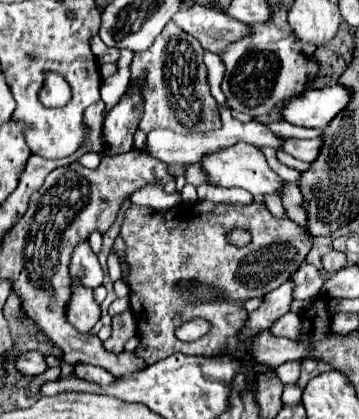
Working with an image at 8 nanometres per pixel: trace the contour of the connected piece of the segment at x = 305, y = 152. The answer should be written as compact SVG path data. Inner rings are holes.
M281 139L281 149L295 159L311 163L311 159L315 159L315 151L319 151L319 139Z

